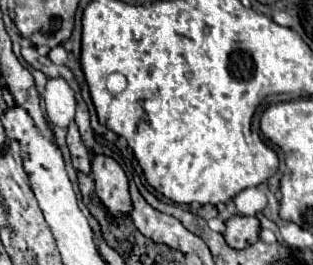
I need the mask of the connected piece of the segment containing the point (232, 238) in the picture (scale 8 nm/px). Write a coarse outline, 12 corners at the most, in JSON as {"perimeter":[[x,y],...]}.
{"perimeter":[[233,215],[225,221],[225,241],[245,249],[259,241],[259,219]]}

